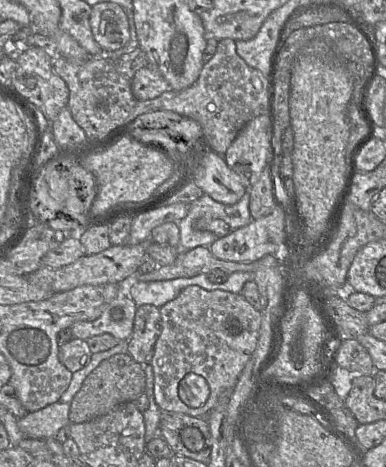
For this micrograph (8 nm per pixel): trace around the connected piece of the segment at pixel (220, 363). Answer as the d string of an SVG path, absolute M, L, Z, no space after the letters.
M197 285L184 288L173 300L167 302L160 309L161 332L154 346L153 357L150 362L154 376L154 400L162 412L184 413L193 417L207 414L217 403L221 393L227 388L234 388L238 379L254 352L261 326L261 312L257 311L241 294L223 290L205 290Z

